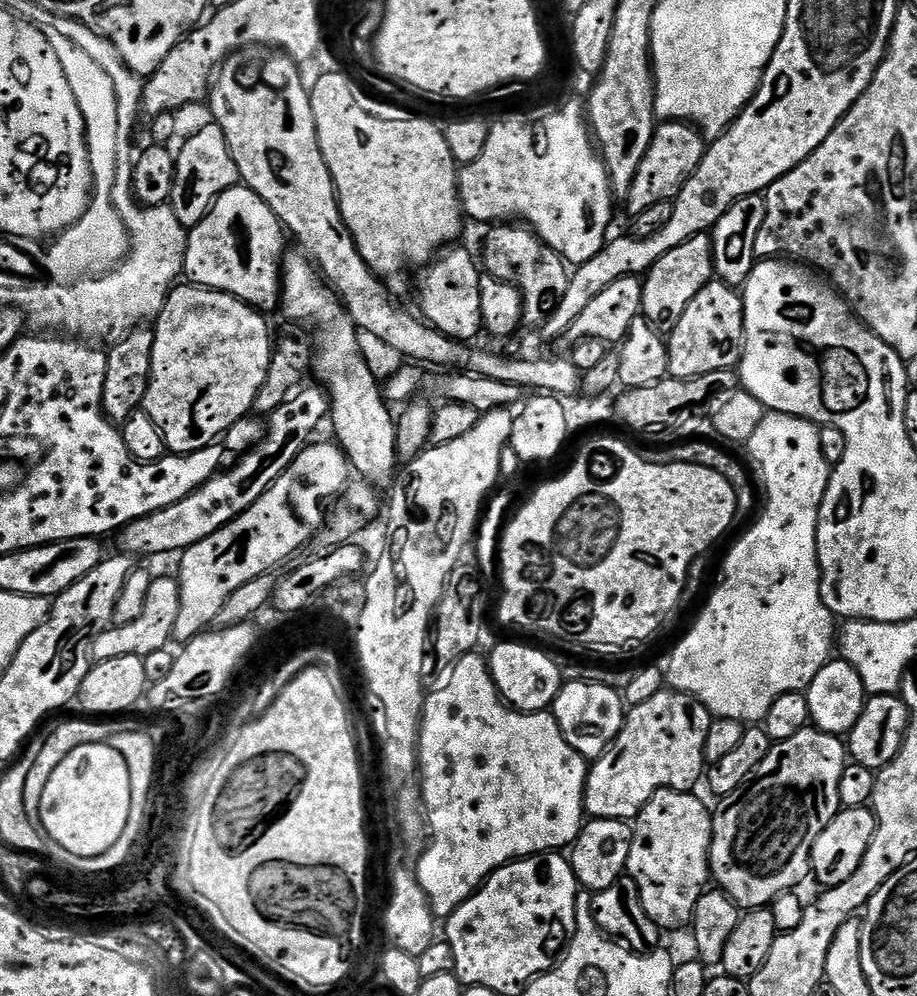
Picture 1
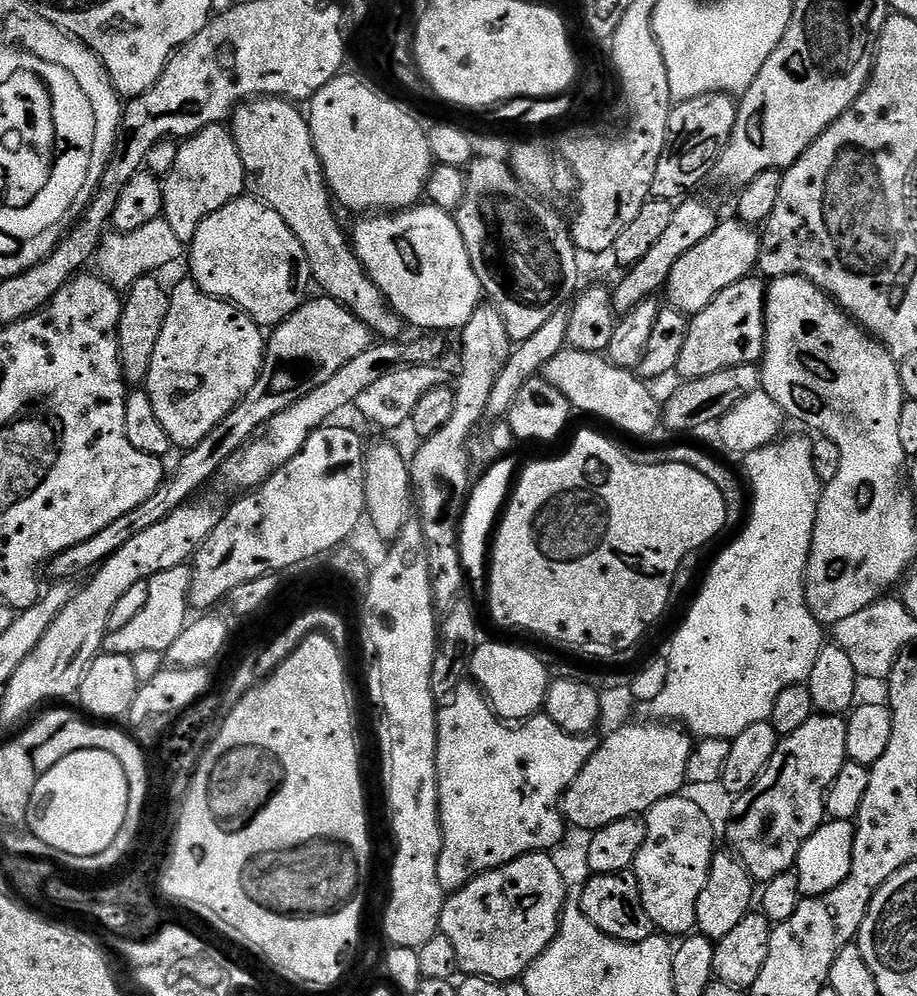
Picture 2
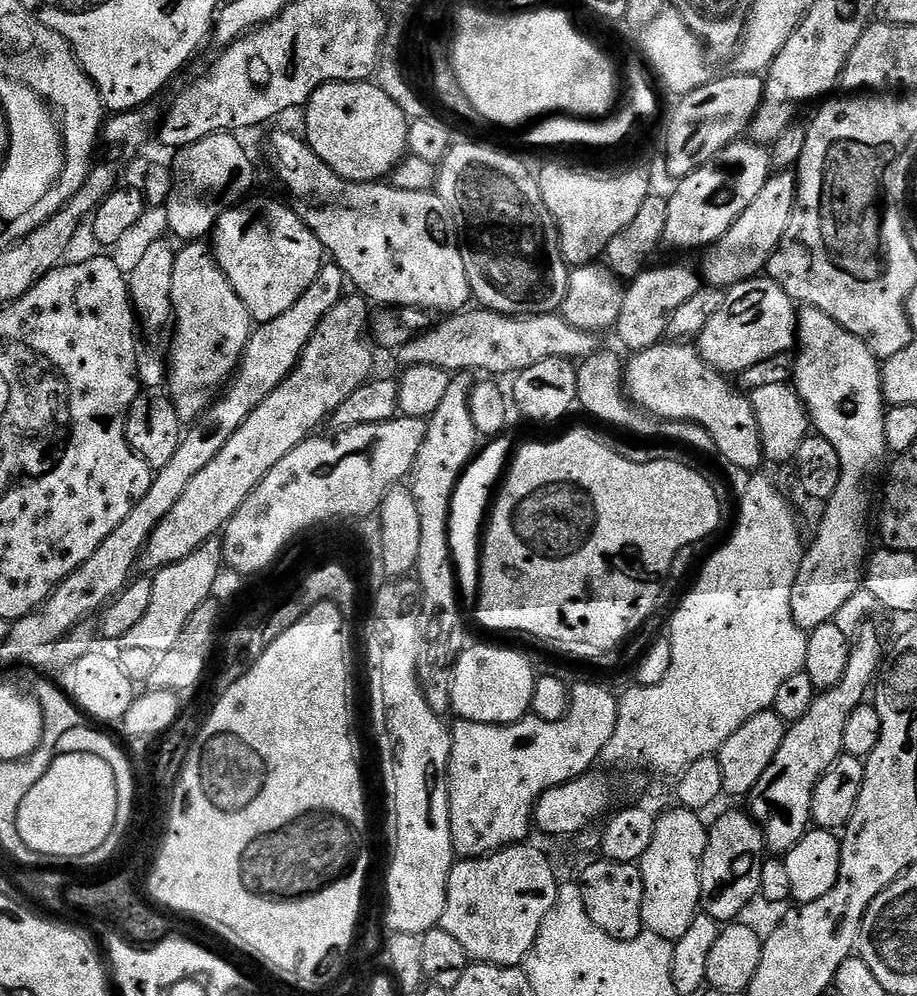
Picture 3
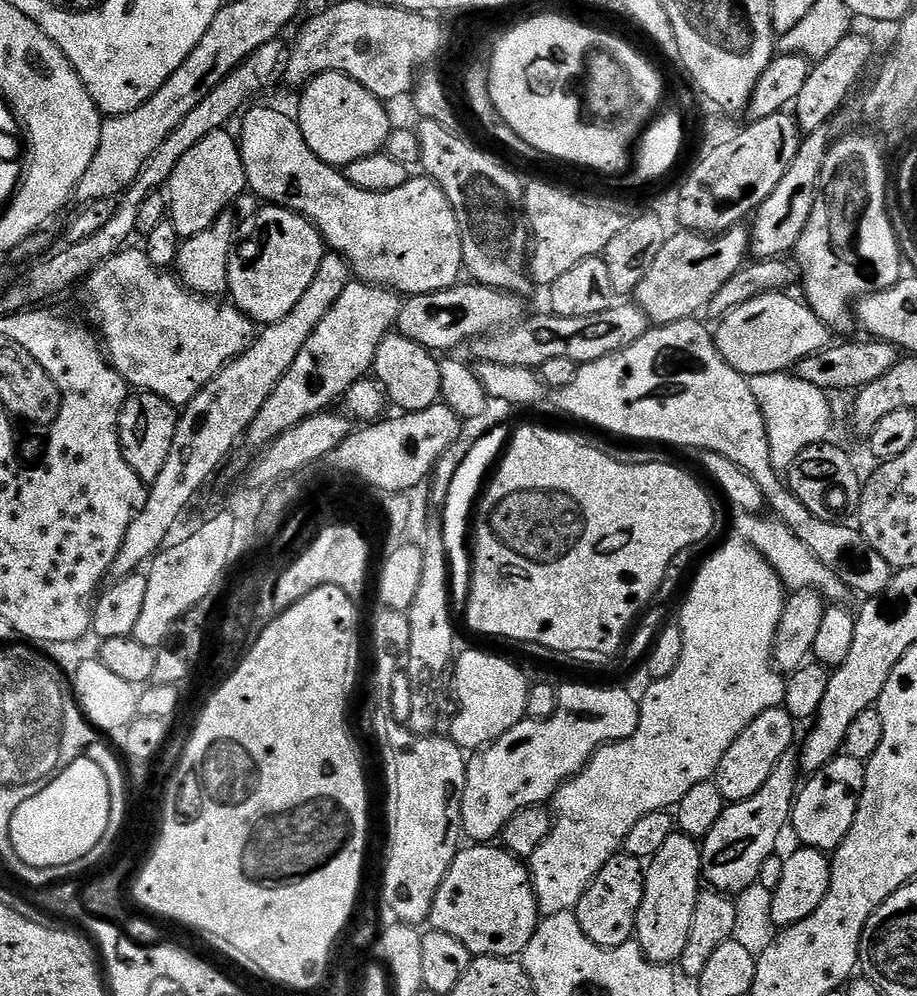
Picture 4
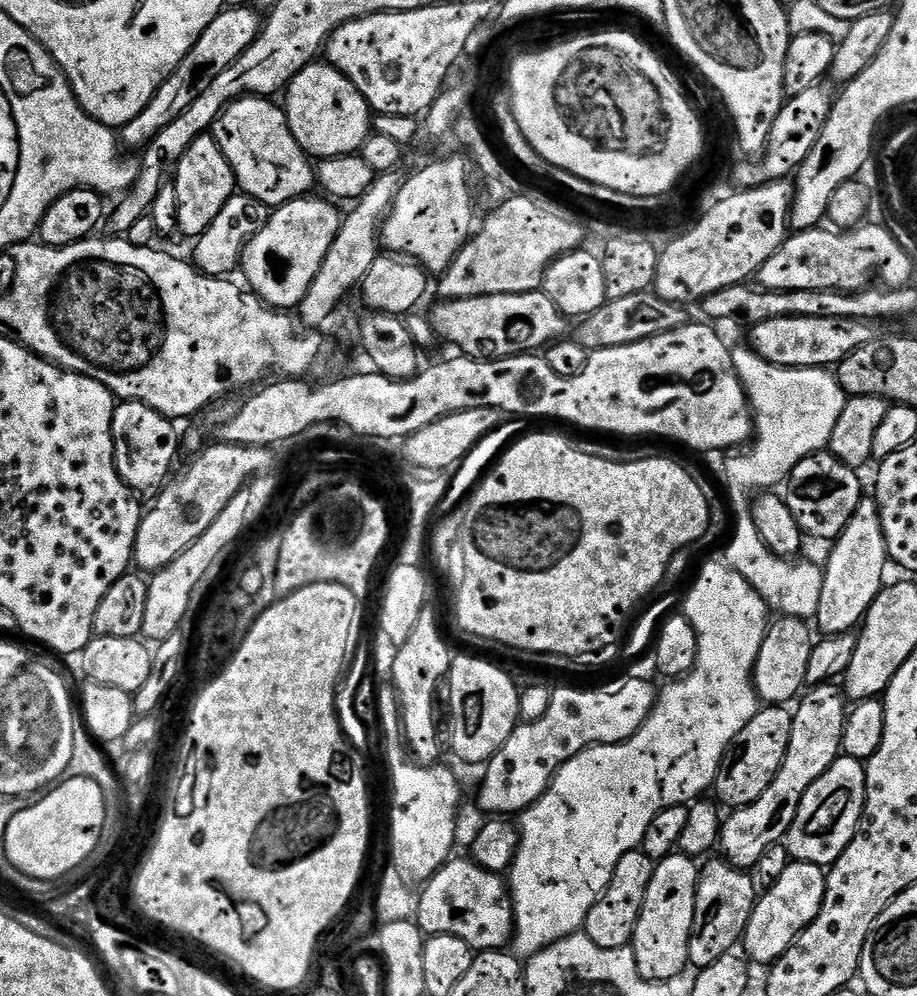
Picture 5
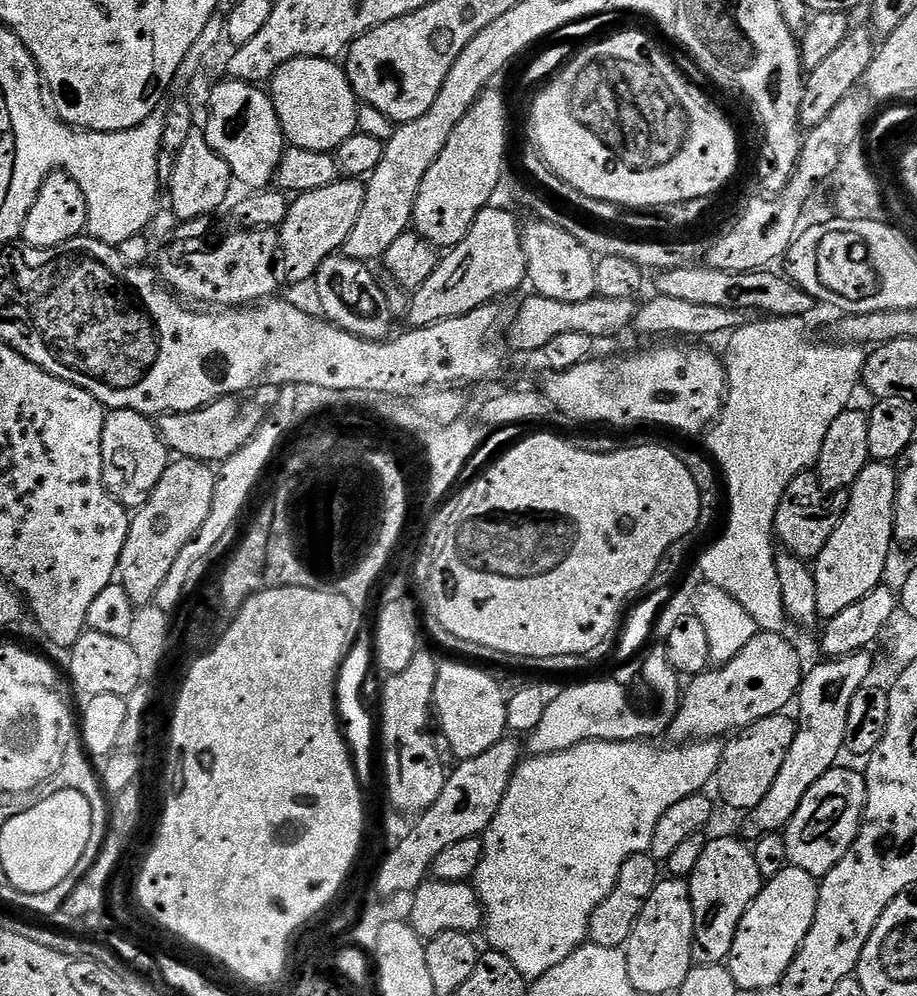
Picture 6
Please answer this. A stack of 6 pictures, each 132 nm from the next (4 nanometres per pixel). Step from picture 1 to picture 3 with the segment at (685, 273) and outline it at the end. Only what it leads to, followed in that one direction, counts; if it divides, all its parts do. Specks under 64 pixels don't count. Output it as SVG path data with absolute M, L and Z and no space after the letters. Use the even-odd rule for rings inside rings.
M789 170L773 175L766 182L762 194L736 219L734 226L722 234L722 238L716 241L703 253L704 272L702 270L702 280L709 288L727 290L736 284L741 284L744 280L759 277L768 267L768 260L774 254L774 250L782 242L782 234L786 234L786 226L790 226L790 214L794 210L796 201L796 173Z

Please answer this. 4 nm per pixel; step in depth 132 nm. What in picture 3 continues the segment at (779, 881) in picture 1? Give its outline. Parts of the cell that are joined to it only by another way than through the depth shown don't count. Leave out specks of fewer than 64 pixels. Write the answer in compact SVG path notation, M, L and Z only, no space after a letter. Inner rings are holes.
M861 627L851 645L850 662L842 682L821 691L810 711L790 725L782 746L778 746L778 754L774 754L774 762L770 762L766 774L762 774L758 786L754 786L750 815L763 828L764 843L769 853L787 854L810 830L814 790L832 763L844 752L842 733L846 730L850 714L865 703L867 696L864 695L868 691L869 695L877 683L878 673L886 660L886 648L884 652L879 634L868 627Z

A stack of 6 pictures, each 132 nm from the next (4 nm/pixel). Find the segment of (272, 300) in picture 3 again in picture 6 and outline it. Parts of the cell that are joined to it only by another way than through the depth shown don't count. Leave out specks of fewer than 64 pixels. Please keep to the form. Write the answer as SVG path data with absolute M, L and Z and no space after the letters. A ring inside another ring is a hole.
M341 178L330 186L322 186L322 190L301 192L289 203L286 218L278 226L278 252L282 257L283 271L284 268L288 271L290 279L311 281L318 266L322 266L328 256L337 255L343 249L346 238L350 238L350 230L354 230L354 222L358 222L358 214L362 214L362 202L366 202L365 185L356 178Z

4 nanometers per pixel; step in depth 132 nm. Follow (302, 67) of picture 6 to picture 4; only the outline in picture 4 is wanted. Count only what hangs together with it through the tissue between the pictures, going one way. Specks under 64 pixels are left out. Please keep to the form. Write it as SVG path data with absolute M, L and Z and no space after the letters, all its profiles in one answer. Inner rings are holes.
M327 72L315 76L303 85L300 96L298 123L306 146L333 166L347 166L383 149L386 138L392 133L393 121L388 121L385 105L377 96L370 94L358 82L340 72Z

